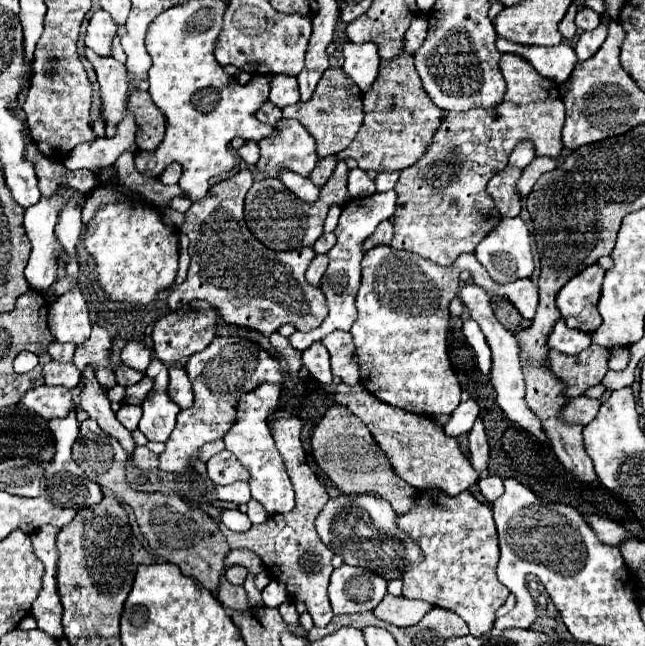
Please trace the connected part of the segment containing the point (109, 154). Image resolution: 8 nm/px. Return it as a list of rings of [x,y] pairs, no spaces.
[[[125,112],[123,122],[117,126],[117,136],[115,138],[105,138],[101,144],[97,144],[97,140],[93,142],[85,142],[79,144],[67,158],[65,158],[65,166],[69,170],[77,170],[77,168],[89,168],[91,172],[97,172],[101,168],[109,168],[115,164],[115,160],[131,146],[133,152],[137,150],[135,146],[135,122],[133,118]]]

